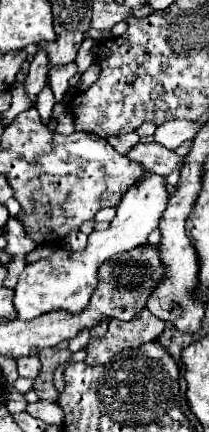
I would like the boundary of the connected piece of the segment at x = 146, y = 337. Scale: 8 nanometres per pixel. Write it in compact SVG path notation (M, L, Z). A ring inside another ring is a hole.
M143 308L143 312L139 312L139 316L135 316L133 320L109 320L107 334L101 338L93 338L85 348L87 350L85 364L91 364L91 366L107 364L111 356L119 354L125 348L135 348L143 342L157 340L163 328L165 328L165 322L151 316L147 308Z

